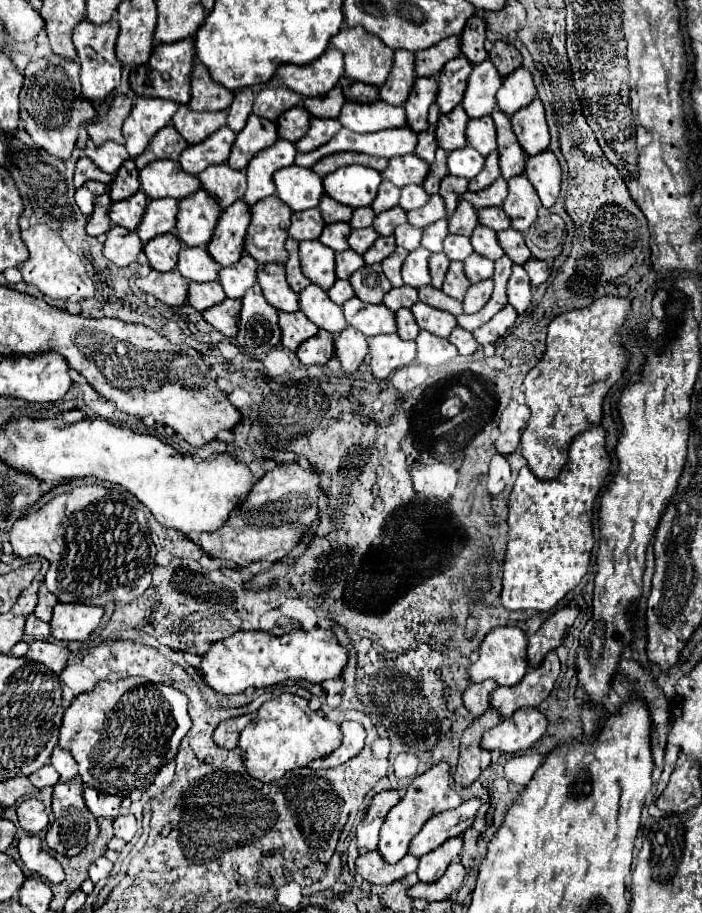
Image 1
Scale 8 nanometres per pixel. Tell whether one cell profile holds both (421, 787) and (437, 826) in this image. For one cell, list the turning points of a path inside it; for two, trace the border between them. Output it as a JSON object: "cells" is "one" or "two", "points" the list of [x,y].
{"cells":"two","points":[[408,854],[413,838],[421,832],[422,827],[433,816],[438,816],[438,813],[455,809],[463,802]]}

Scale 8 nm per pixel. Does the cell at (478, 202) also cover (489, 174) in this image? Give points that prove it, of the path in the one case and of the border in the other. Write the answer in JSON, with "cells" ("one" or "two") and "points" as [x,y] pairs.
{"cells":"two","points":[[469,190],[476,192],[486,189],[486,187],[492,185],[501,176]]}

